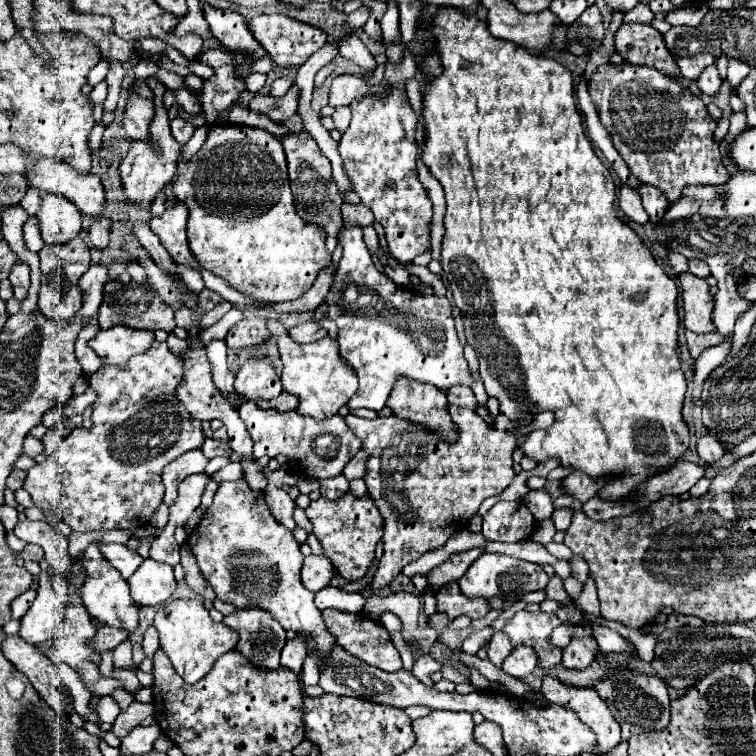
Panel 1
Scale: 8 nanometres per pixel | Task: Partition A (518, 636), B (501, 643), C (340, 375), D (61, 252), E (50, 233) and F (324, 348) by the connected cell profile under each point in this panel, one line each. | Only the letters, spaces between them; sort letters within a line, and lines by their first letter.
A
B
C F
D
E

